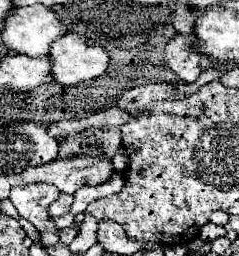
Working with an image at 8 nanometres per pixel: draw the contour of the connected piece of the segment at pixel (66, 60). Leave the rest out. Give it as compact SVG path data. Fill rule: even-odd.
M65 33L59 37L51 45L49 57L53 61L53 81L63 85L97 79L109 67L109 53L99 45L87 43L87 37L81 33Z

